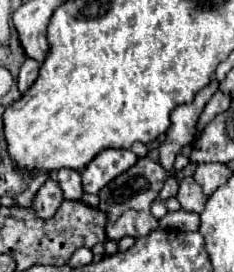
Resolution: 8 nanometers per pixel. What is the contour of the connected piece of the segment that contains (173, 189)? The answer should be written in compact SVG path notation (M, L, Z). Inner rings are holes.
M171 177L171 179L165 181L165 185L163 185L159 197L161 197L163 201L167 201L169 197L175 197L175 195L177 195L177 189L179 189L179 181L177 181L175 177Z

